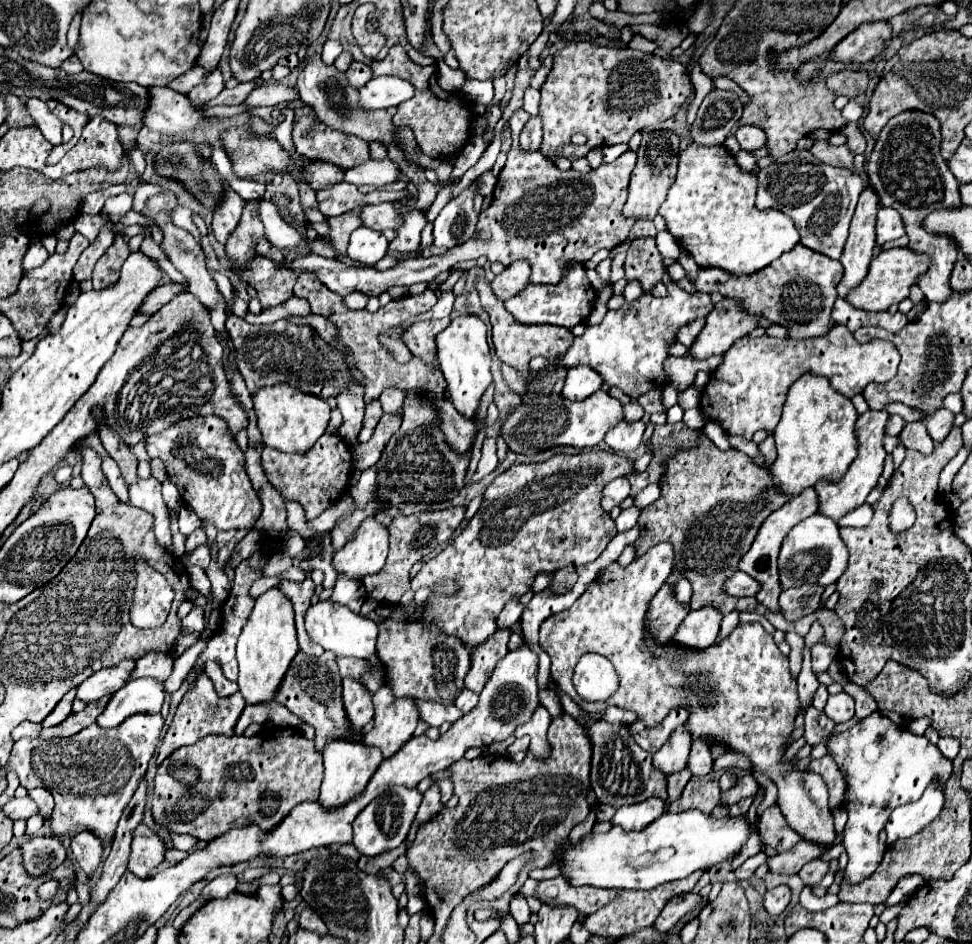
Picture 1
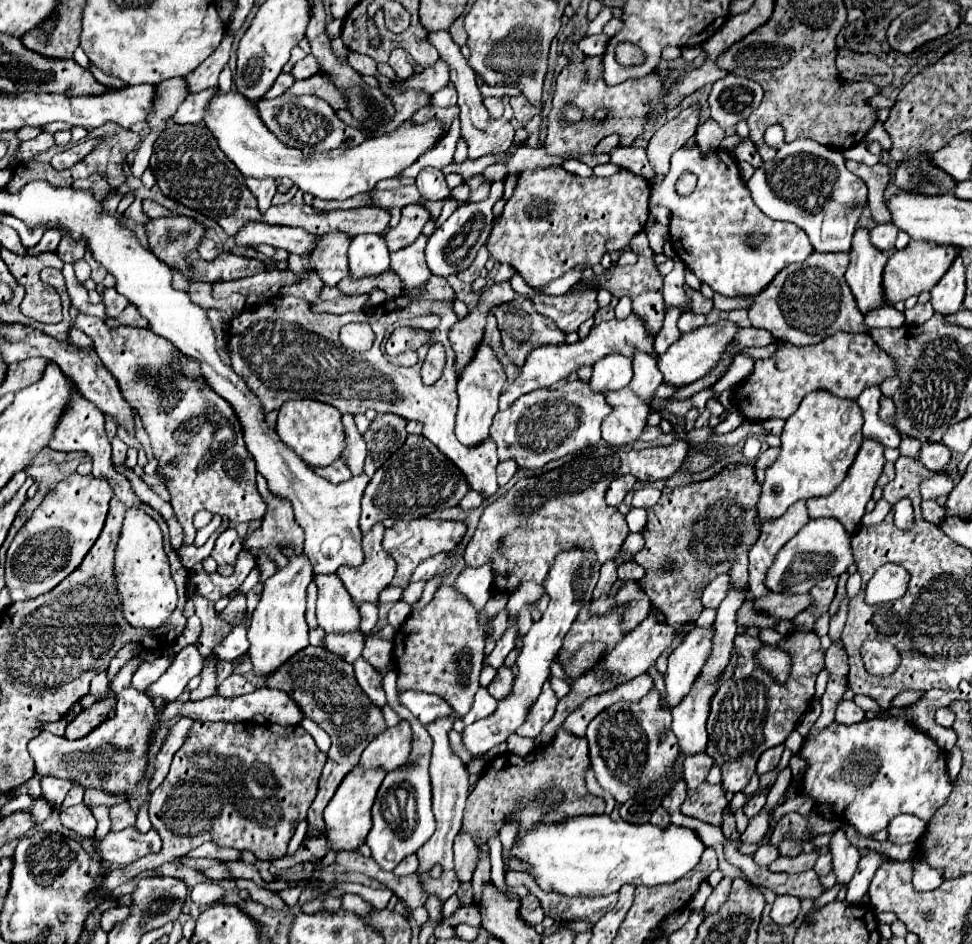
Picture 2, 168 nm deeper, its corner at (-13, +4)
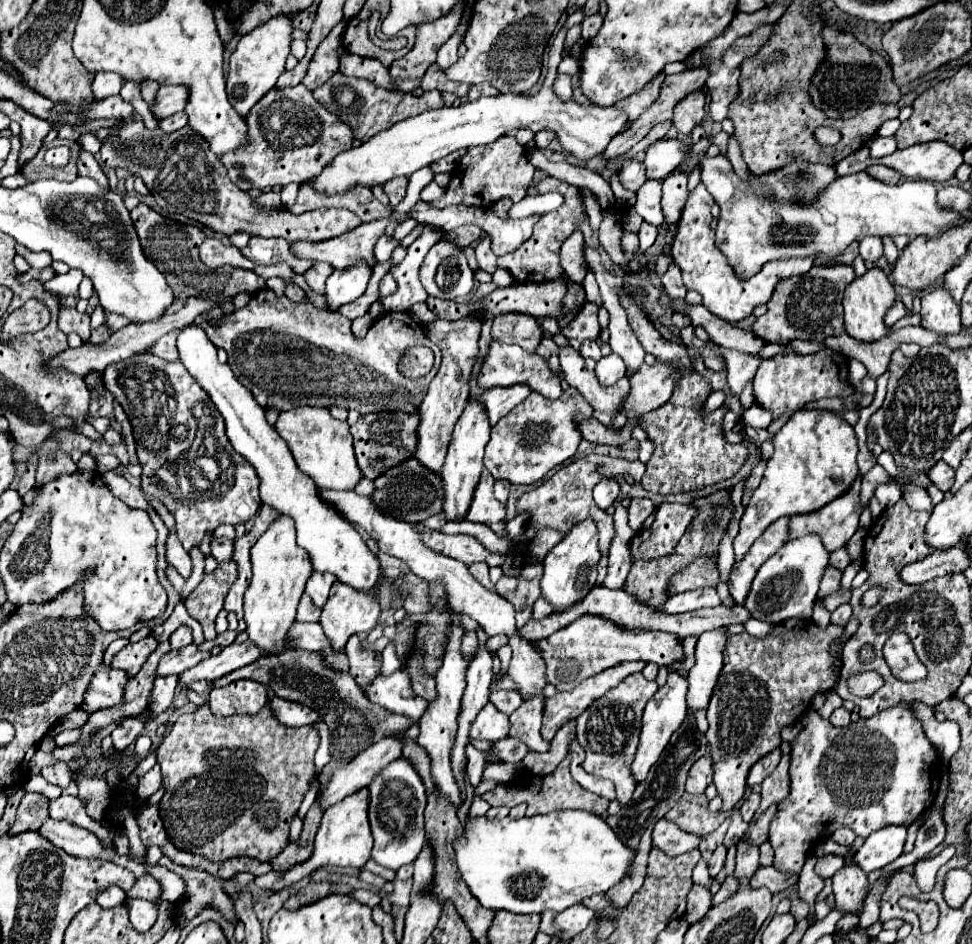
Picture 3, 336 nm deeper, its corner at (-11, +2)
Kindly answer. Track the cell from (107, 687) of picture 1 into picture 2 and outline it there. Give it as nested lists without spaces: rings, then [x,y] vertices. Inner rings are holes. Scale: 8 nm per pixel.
[[[162,656],[162,658],[156,658],[152,662],[144,660],[140,662],[140,666],[136,668],[136,672],[132,674],[132,684],[136,690],[146,690],[148,684],[156,682],[160,678],[160,674],[166,672],[166,668],[170,666],[170,662]]]

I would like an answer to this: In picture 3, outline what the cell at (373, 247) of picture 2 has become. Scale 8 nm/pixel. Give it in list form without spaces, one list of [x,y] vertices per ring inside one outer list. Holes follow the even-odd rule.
[[[354,266],[354,270],[340,270],[334,272],[326,280],[326,310],[338,312],[340,306],[354,302],[360,298],[368,286],[372,270],[368,266]]]

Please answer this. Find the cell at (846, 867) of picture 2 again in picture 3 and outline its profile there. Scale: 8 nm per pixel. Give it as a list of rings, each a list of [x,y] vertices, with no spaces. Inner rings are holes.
[[[846,864],[838,874],[832,878],[836,910],[842,914],[860,916],[864,908],[864,900],[868,896],[868,876],[858,870],[854,864]]]

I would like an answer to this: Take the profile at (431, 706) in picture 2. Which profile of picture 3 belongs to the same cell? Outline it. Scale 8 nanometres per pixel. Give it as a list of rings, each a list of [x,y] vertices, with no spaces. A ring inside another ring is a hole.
[[[400,666],[390,676],[378,674],[368,686],[362,688],[362,692],[366,694],[366,698],[370,702],[380,704],[382,708],[386,708],[390,712],[408,716],[412,720],[418,720],[428,706],[428,702],[424,698],[414,694],[406,666]]]

